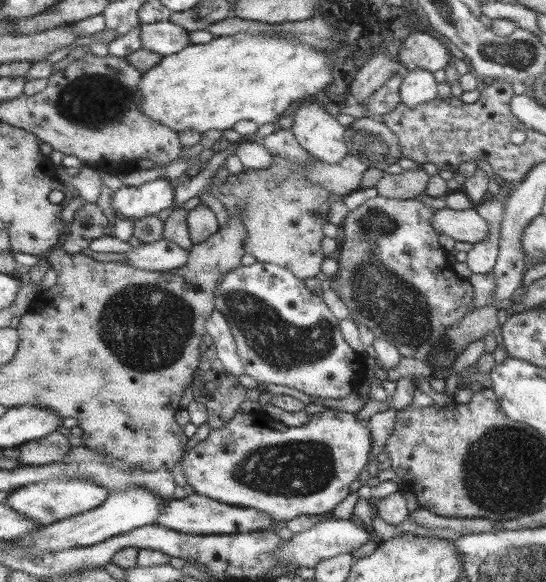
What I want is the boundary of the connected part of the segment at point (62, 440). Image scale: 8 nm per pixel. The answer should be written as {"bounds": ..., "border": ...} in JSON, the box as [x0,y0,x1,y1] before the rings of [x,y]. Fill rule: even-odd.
{"bounds":[16,431,73,465],"border":[[[54,431],[52,434],[47,435],[33,442],[28,442],[20,446],[20,455],[16,455],[23,464],[30,465],[48,465],[53,463],[61,463],[61,461],[68,455],[68,451],[73,446],[70,444],[68,436],[64,436],[60,432]]]}

